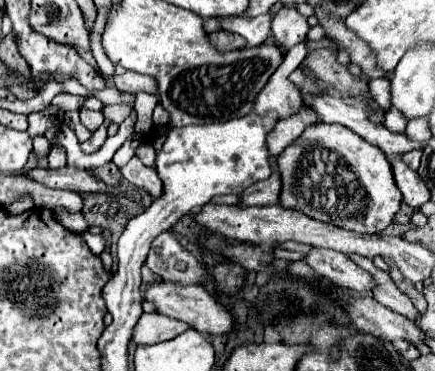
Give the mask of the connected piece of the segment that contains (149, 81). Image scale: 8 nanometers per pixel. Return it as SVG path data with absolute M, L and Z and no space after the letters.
M126 71L124 75L114 75L114 87L120 93L130 93L136 95L138 91L146 93L156 93L156 81L150 75L138 75L134 71Z

